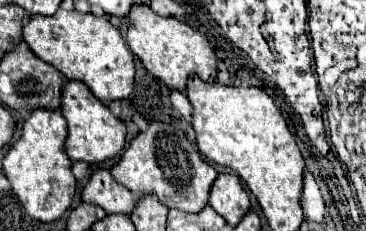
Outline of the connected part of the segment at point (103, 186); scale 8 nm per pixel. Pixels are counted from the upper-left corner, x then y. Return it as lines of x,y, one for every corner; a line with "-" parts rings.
96,169
90,175
90,179
82,189
82,201
100,205
106,213
124,213
124,215
130,215
130,211
136,205
132,191
116,183
108,169

